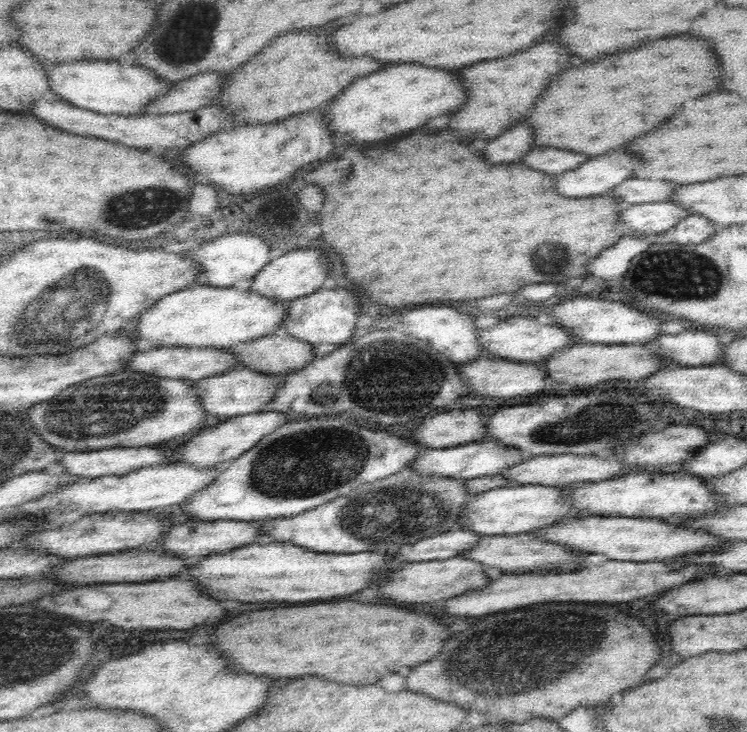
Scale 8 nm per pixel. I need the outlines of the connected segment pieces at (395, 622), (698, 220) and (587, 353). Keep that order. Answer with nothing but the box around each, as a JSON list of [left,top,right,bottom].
[[216,602,450,684],[663,214,717,245],[540,342,678,389]]

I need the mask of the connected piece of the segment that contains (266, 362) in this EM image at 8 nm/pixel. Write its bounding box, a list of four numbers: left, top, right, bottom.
[231,330,314,375]

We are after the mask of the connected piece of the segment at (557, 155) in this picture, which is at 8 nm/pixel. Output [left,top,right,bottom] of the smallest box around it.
[522,148,588,174]

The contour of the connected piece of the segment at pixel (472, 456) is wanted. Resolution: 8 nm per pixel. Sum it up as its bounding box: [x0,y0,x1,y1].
[405,439,528,482]

